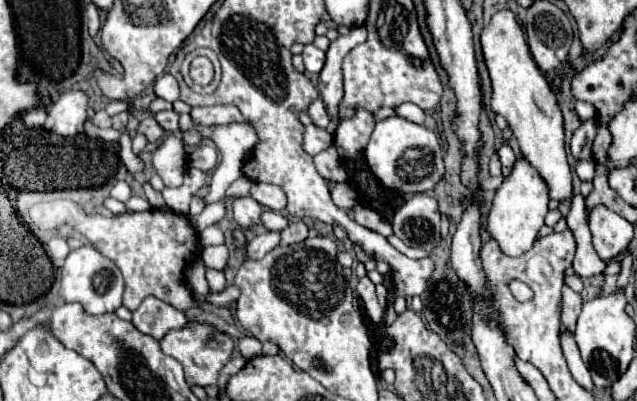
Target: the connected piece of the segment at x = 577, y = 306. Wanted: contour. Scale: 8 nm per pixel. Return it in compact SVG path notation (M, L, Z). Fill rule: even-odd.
M564 286L562 288L562 326L566 326L568 330L574 330L580 310L582 310L582 296L572 288Z

